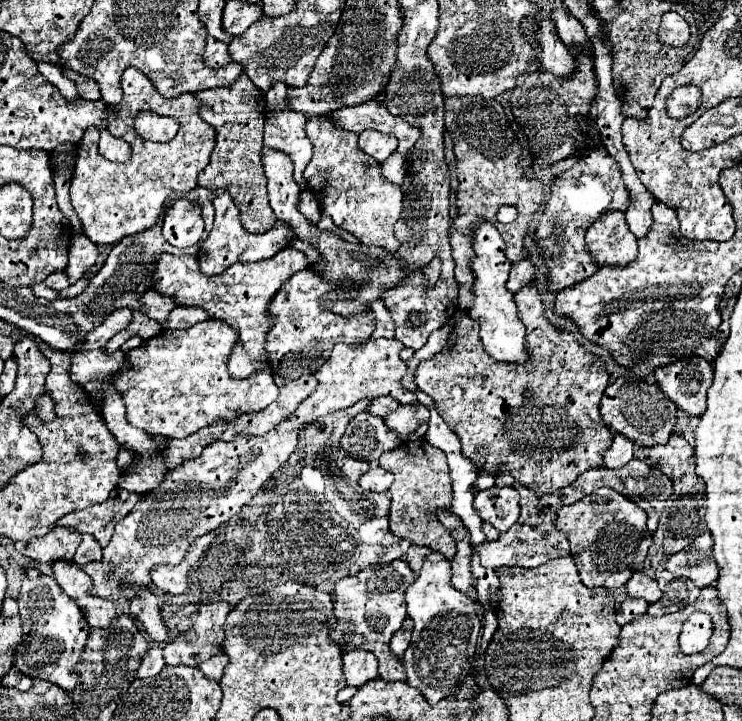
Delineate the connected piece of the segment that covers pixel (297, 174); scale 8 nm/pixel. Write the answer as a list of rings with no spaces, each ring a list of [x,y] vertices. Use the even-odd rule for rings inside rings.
[[[276,81],[268,91],[266,91],[266,107],[268,107],[268,117],[264,121],[264,145],[266,147],[272,147],[272,149],[278,149],[282,153],[286,153],[292,163],[294,163],[294,179],[296,183],[300,185],[300,189],[308,189],[308,181],[304,179],[304,169],[306,165],[310,163],[310,157],[312,157],[312,145],[310,145],[310,139],[306,137],[306,131],[304,131],[304,123],[306,123],[306,115],[304,113],[296,113],[290,109],[288,105],[288,87],[282,83],[282,81]]]

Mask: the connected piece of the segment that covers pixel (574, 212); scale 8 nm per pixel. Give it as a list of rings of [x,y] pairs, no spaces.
[[[604,147],[582,153],[568,171],[560,173],[552,181],[552,197],[548,199],[546,209],[540,213],[536,229],[536,243],[544,247],[546,253],[550,291],[562,291],[574,283],[580,283],[598,269],[598,265],[592,261],[586,249],[584,231],[604,211],[626,211],[626,205],[628,193],[622,175],[618,173],[616,161],[606,153]]]

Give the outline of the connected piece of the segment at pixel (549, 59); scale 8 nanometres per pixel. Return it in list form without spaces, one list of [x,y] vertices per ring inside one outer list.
[[[542,19],[538,23],[538,61],[544,71],[554,77],[570,77],[576,71],[576,59],[560,41],[554,23],[550,19]]]

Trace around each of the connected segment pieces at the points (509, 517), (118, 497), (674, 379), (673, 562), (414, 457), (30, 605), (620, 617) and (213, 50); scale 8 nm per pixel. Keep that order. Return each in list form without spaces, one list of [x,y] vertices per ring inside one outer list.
[[[490,487],[476,495],[474,509],[482,521],[494,525],[502,533],[508,531],[520,517],[518,489],[514,487]]]
[[[114,489],[104,503],[94,505],[84,511],[72,511],[60,517],[54,527],[66,527],[66,529],[74,529],[80,533],[92,533],[100,541],[100,545],[106,547],[106,543],[112,537],[114,525],[126,513],[129,513],[141,498],[140,494]]]
[[[684,357],[654,371],[662,391],[688,415],[706,411],[706,391],[712,385],[712,365],[704,357]]]
[[[702,533],[694,539],[694,543],[666,561],[666,569],[688,577],[696,583],[696,587],[708,587],[718,579],[718,567],[712,559],[712,537],[710,533]]]
[[[418,439],[402,443],[400,447],[382,453],[378,463],[396,477],[388,489],[390,531],[400,539],[410,541],[412,545],[426,545],[432,551],[444,553],[446,557],[456,555],[454,535],[438,521],[438,513],[450,511],[452,503],[452,479],[446,463],[446,453],[432,447],[426,439]]]
[[[50,577],[26,579],[18,597],[20,617],[22,617],[22,643],[16,649],[16,667],[30,677],[46,679],[56,683],[66,691],[74,691],[78,687],[78,677],[74,673],[76,663],[86,647],[88,639],[88,623],[84,613],[78,609],[76,601],[66,597],[66,593],[58,587],[58,583]]]
[[[626,597],[626,599],[620,603],[618,611],[616,611],[616,621],[618,621],[618,625],[624,625],[626,621],[632,621],[634,617],[644,615],[644,613],[646,613],[646,607],[648,607],[646,601],[636,599],[636,597]]]
[[[210,35],[206,38],[206,47],[202,57],[206,64],[226,64],[232,61],[228,53],[228,45]]]

